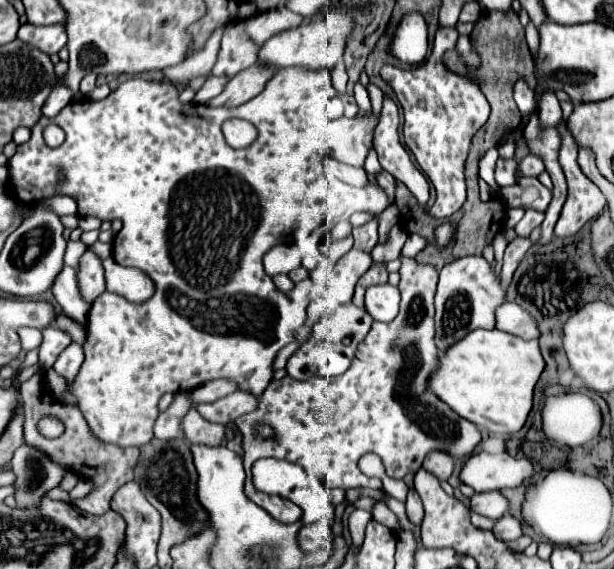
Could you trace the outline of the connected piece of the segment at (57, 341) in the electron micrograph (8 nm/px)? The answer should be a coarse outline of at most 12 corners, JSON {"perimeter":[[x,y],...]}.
{"perimeter":[[49,326],[39,346],[39,366],[49,370],[71,336]]}

